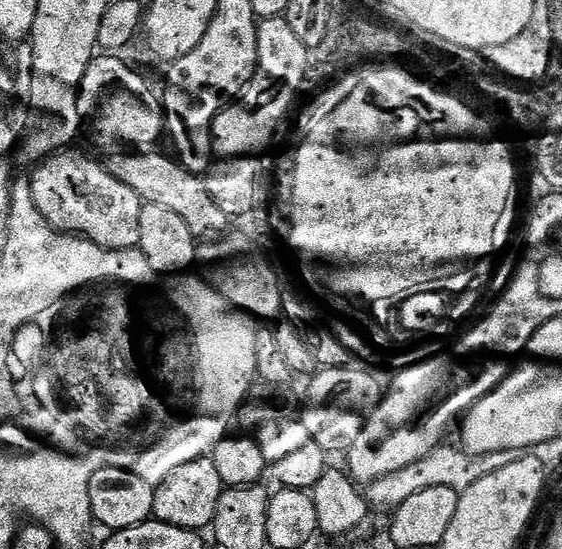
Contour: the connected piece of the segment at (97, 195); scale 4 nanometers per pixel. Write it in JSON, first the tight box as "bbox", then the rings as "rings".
{"bbox":[28,148,143,250],"rings":[[[66,148],[49,158],[42,159],[33,167],[34,175],[28,178],[32,200],[36,208],[48,220],[48,224],[63,234],[73,234],[87,238],[105,250],[132,250],[140,247],[140,212],[143,208],[142,198],[128,184],[120,184],[112,172],[106,170],[101,161],[81,154],[78,148]]]}

